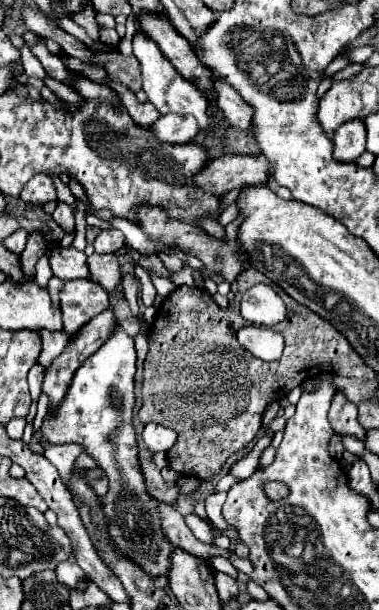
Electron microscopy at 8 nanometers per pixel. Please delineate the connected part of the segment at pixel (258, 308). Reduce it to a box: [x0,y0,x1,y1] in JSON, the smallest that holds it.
[241,284,287,326]

